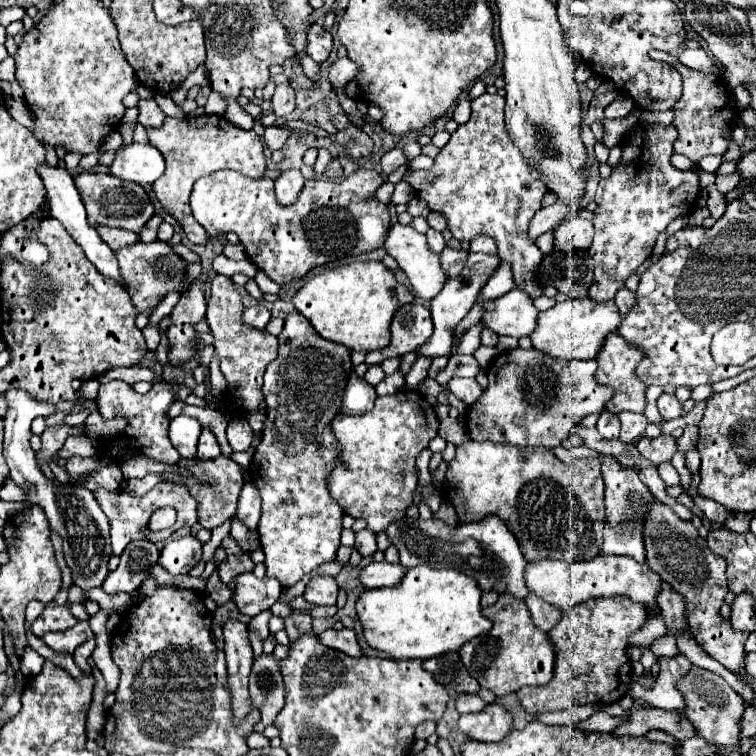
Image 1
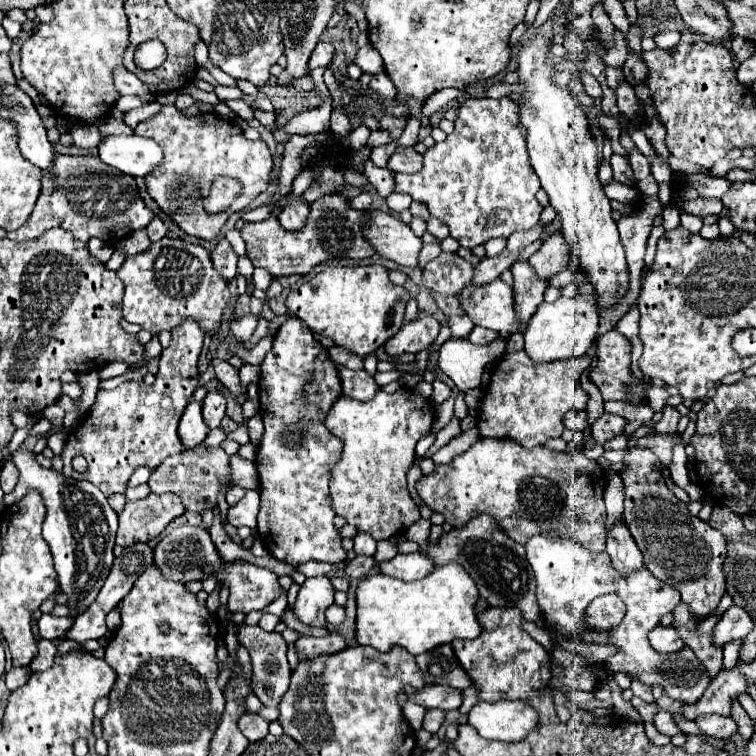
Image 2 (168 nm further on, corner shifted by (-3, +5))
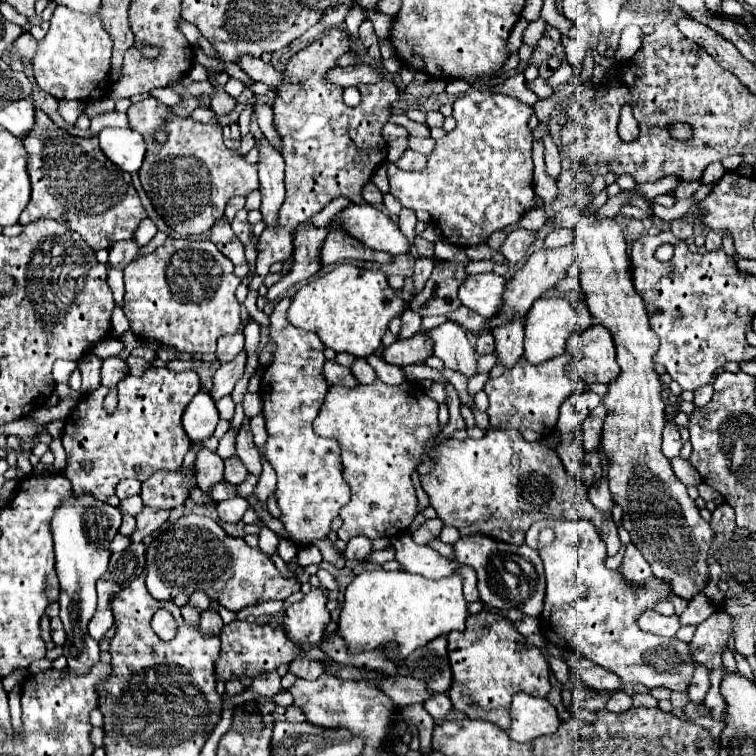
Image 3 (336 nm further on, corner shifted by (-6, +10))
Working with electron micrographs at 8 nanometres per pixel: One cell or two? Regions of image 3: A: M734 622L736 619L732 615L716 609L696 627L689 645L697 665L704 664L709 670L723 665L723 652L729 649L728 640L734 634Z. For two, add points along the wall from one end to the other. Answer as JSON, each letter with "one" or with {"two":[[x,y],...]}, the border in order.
{"A":"one"}

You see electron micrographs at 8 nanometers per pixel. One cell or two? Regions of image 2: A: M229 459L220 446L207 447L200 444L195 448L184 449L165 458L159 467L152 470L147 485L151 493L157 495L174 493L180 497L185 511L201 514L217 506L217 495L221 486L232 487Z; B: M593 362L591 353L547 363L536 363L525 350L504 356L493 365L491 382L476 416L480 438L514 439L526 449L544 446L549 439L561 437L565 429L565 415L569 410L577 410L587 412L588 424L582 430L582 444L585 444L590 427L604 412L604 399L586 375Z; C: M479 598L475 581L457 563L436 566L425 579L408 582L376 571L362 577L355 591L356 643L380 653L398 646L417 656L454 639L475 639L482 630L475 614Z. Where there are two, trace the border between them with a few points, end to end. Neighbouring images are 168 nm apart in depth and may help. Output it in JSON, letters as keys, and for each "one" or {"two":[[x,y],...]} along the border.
{"A":"one","B":{"two":[[585,373],[581,377],[581,385],[587,395],[584,410]]},"C":"one"}

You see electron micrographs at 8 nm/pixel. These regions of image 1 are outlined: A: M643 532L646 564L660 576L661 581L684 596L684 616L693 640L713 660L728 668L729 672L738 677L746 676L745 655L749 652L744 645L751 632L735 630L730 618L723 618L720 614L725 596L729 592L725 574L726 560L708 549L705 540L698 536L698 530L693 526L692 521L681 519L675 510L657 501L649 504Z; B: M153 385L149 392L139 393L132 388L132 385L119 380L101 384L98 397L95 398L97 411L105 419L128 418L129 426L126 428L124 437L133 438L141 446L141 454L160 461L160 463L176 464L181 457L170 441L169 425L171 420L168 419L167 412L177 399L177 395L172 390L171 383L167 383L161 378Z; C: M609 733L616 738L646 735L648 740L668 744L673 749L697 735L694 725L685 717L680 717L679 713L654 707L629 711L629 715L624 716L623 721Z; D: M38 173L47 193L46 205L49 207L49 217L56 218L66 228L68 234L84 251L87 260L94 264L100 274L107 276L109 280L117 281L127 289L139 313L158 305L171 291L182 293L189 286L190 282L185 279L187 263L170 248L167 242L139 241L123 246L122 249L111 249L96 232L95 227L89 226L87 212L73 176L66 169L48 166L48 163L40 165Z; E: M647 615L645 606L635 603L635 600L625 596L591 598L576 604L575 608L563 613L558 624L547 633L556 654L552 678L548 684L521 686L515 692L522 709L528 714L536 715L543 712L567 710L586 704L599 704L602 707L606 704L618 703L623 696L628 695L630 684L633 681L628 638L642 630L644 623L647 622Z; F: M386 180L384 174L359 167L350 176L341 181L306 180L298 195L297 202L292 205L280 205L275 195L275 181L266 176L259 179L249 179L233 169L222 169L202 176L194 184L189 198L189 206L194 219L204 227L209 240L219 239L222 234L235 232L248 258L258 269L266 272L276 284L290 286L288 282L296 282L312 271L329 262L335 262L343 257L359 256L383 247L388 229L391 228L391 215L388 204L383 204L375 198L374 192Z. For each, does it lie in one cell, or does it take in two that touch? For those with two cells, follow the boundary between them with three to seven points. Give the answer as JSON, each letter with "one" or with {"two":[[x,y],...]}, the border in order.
{"A":"one","B":"one","C":{"two":[[645,734],[650,729],[663,729],[680,743]]},"D":{"two":[[113,249],[112,252],[117,260],[119,272],[126,283],[126,287]]},"E":"one","F":"one"}

